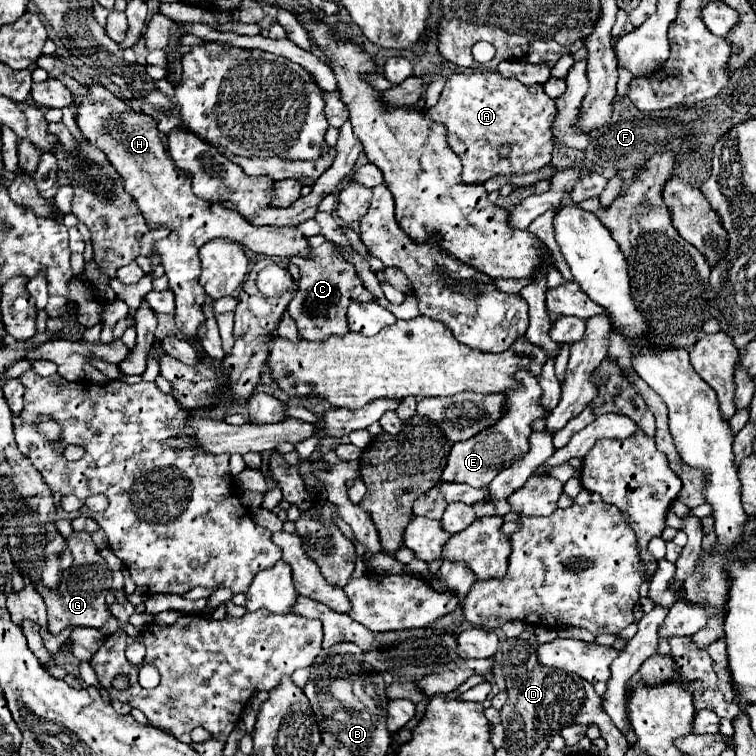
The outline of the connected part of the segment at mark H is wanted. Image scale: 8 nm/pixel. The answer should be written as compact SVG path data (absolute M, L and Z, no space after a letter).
M98 83L86 85L86 95L74 95L76 123L82 135L98 145L108 157L108 161L116 167L126 183L126 191L134 197L142 215L150 223L150 227L168 227L172 233L156 243L156 251L166 269L166 277L170 279L170 289L176 295L176 327L190 339L198 341L198 327L206 323L206 315L202 305L206 301L206 293L198 283L200 275L200 259L198 249L212 239L232 239L242 243L246 249L266 257L312 257L312 247L302 231L296 227L254 227L242 215L206 199L200 199L192 193L190 175L186 171L178 171L174 161L170 159L166 139L158 131L154 119L144 115L142 111L134 111L128 103L114 97L108 89Z

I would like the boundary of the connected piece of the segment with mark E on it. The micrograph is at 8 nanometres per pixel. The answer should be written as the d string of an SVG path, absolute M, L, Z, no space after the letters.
M522 371L522 375L518 375L518 387L514 391L506 391L506 401L508 403L506 403L504 419L500 419L498 425L488 427L486 431L478 433L476 437L456 443L452 447L448 465L446 465L440 481L444 481L444 483L466 483L466 485L472 485L472 487L484 487L504 467L518 461L528 451L528 435L532 433L530 423L538 417L544 417L544 411L538 403L540 395L542 395L542 389L540 389L538 381L532 375L526 375L526 371Z

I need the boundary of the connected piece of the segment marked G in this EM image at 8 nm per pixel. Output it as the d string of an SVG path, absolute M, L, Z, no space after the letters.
M72 533L68 539L68 549L74 555L74 563L70 569L62 573L62 581L56 591L44 587L42 583L36 583L38 593L46 601L48 607L48 629L50 633L58 635L66 627L94 627L100 629L108 617L110 609L104 603L106 593L112 585L112 571L108 569L106 561L96 553L96 545L92 543L92 537L88 533Z

